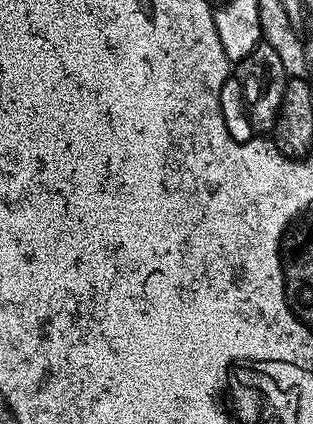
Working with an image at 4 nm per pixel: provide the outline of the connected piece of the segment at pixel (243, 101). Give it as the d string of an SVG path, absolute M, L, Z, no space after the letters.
M264 42L258 44L255 50L251 50L247 58L236 61L221 95L223 118L235 142L250 144L251 141L260 140L266 134L272 133L277 110L285 93L285 85L289 81L289 76L283 70L282 59L274 47Z

